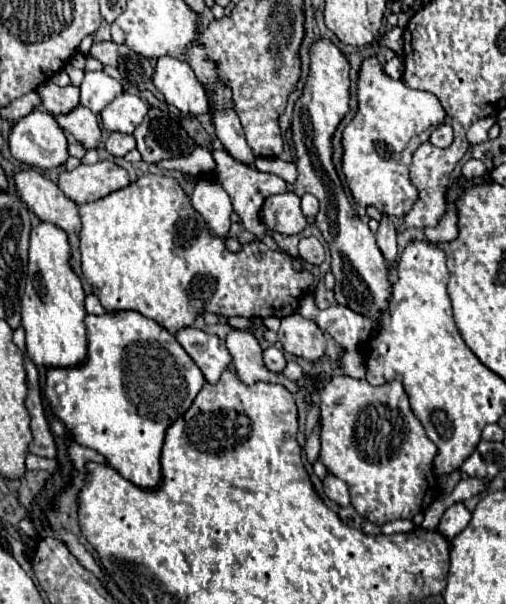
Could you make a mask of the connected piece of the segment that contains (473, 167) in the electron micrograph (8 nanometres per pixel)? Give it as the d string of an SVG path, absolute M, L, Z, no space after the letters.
M469 159L463 167L461 167L461 177L465 181L473 181L475 177L481 177L485 173L485 165L481 161L475 161L475 159Z

